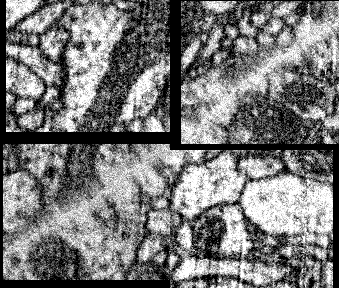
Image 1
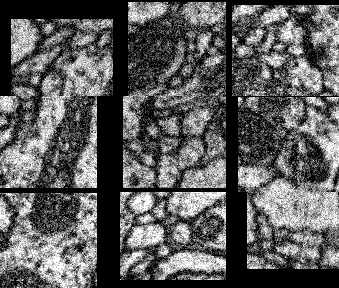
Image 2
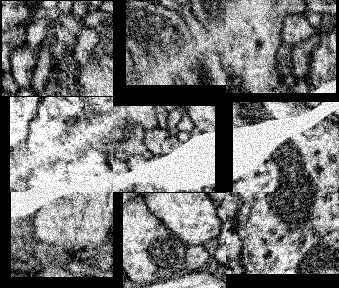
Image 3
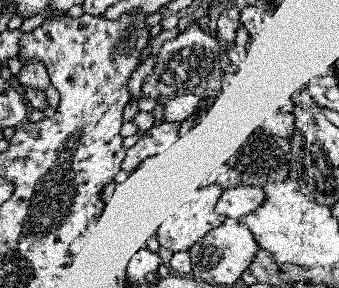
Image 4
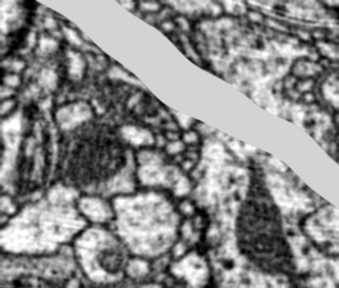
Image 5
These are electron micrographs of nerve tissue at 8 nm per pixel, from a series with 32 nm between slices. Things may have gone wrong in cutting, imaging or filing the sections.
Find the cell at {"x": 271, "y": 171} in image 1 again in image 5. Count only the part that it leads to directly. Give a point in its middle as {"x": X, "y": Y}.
{"x": 96, "y": 210}

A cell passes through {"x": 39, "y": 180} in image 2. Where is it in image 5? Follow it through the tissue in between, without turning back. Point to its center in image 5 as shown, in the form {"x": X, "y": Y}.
{"x": 254, "y": 187}

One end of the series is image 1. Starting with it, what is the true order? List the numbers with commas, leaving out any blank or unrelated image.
1, 2, 3, 4, 5

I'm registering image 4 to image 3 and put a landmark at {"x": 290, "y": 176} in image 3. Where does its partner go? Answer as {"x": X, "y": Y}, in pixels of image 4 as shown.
{"x": 62, "y": 167}

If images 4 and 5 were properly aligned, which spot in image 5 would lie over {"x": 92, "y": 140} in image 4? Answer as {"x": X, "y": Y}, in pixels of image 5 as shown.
{"x": 231, "y": 163}

